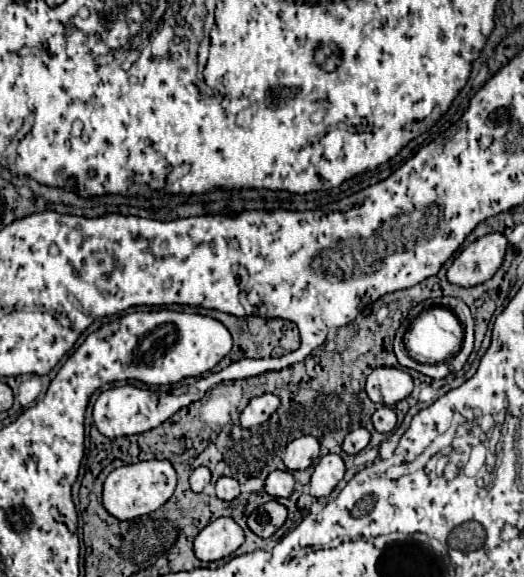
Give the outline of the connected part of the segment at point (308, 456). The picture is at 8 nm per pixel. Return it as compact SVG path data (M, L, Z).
M311 435L291 441L283 453L283 463L289 471L307 469L319 457L319 441Z

